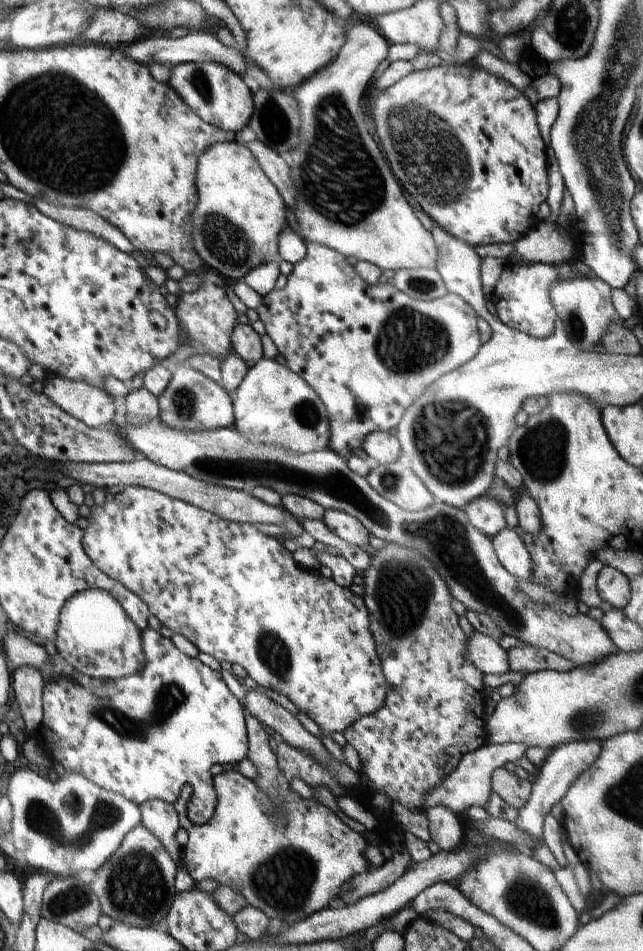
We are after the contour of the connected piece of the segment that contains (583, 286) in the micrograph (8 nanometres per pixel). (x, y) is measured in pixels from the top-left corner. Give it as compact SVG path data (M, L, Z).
M578 263L576 265L582 275L568 278L563 282L559 276L552 282L548 294L550 294L550 302L554 306L555 316L562 320L563 328L570 342L576 344L580 350L591 351L594 346L600 343L600 338L606 334L606 330L612 322L616 322L620 326L625 325L613 308L611 287L598 276L593 276L588 268Z

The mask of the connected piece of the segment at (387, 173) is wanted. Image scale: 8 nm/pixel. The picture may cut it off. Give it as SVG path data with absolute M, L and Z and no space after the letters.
M350 22L346 28L346 42L339 56L290 91L298 102L300 112L300 140L298 146L290 152L292 162L288 164L290 180L296 188L294 213L300 227L298 234L306 243L322 244L342 254L344 258L352 256L358 261L370 262L383 272L421 267L436 269L438 254L432 234L416 218L415 210L404 198L402 186L396 182L384 154L370 136L368 124L364 126L366 121L362 120L365 112L362 102L365 101L368 85L374 80L378 64L382 64L388 57L390 48L391 45L376 28Z

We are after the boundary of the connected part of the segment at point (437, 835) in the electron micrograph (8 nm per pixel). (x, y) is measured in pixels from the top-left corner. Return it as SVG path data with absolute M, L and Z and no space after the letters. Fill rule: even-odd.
M438 805L426 811L430 821L430 835L432 841L440 847L443 852L451 852L462 846L462 824L459 814L451 809Z

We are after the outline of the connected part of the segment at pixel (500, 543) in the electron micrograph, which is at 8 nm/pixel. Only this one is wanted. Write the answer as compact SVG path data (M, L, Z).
M506 527L491 538L493 549L502 566L517 580L533 580L532 561L523 540Z

